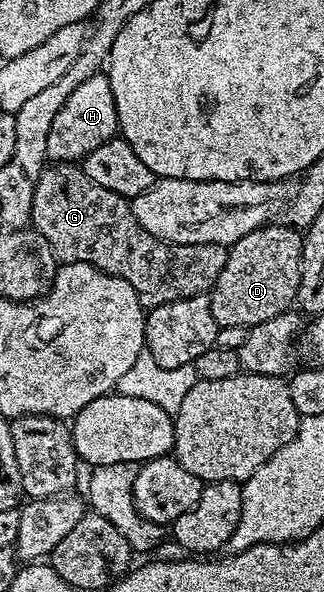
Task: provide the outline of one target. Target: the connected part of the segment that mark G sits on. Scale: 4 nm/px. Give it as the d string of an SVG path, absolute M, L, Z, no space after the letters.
M56 163L42 168L40 179L36 181L36 197L32 197L30 221L33 230L41 233L44 241L48 241L59 264L90 263L104 273L128 281L128 285L136 289L136 297L146 309L193 295L207 294L216 277L220 277L220 269L224 269L227 248L223 244L180 245L152 237L152 233L148 233L148 229L136 221L129 199L112 193L112 189L104 189L104 185L96 185L96 181L82 172L81 166L73 163Z

